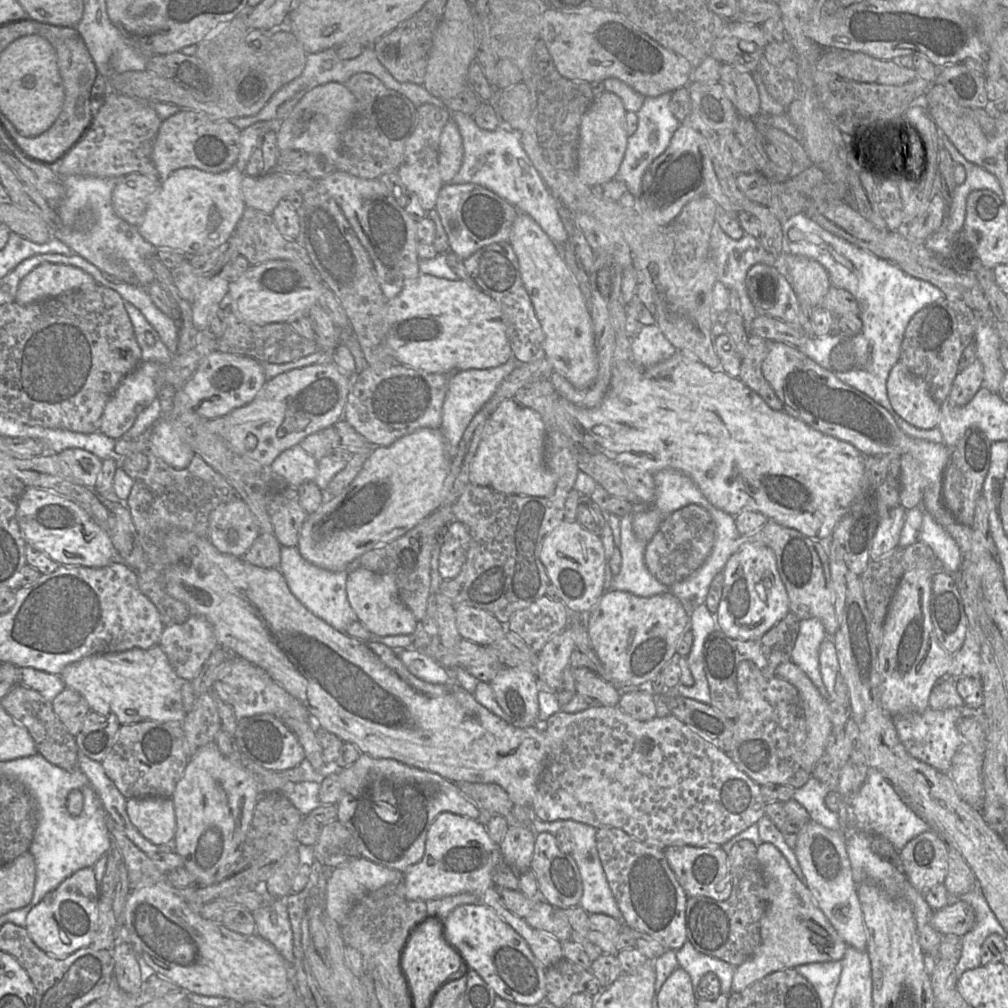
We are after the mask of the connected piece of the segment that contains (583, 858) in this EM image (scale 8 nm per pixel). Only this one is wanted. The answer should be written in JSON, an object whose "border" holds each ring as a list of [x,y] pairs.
{"border":[[[535,819],[533,823],[534,832],[549,832],[553,835],[561,829],[566,829],[572,836],[571,856],[575,860],[582,879],[583,895],[579,907],[586,910],[589,914],[605,914],[617,919],[623,924],[623,916],[609,887],[605,872],[603,870],[596,845],[597,829],[585,823],[574,820],[557,820],[553,822],[543,822]]]}

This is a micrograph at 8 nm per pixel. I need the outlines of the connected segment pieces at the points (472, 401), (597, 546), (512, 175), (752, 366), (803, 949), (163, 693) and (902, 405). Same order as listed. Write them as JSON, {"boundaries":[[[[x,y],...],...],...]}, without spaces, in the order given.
{"boundaries":[[[[513,357],[494,368],[467,369],[450,374],[447,394],[443,404],[442,425],[440,427],[450,459],[455,455],[464,431],[475,414],[493,396],[504,379],[523,363],[525,362],[520,362]]],[[[562,521],[543,540],[540,559],[550,583],[556,588],[559,600],[572,613],[590,611],[605,593],[605,549],[601,537],[584,528],[579,522]]],[[[452,113],[463,141],[463,161],[451,184],[474,183],[484,186],[513,204],[519,212],[530,215],[554,241],[563,244],[568,233],[559,214],[559,201],[545,184],[526,154],[519,135],[509,127],[494,131],[480,128],[473,116]]],[[[749,334],[747,348],[741,359],[739,379],[754,390],[774,410],[783,410],[783,404],[762,372],[762,364],[771,341]]],[[[763,842],[757,846],[757,859],[761,865],[768,891],[768,907],[760,921],[760,944],[754,954],[735,968],[731,991],[739,992],[768,974],[798,965],[818,962],[841,961],[848,945],[840,937],[823,911],[815,902],[811,891],[791,869],[786,858],[771,843]]],[[[160,646],[148,649],[131,649],[117,653],[96,654],[68,665],[59,674],[66,685],[87,701],[89,708],[103,716],[114,715],[121,725],[142,721],[181,724],[185,718],[181,687],[184,681],[178,676]]],[[[900,360],[887,379],[887,394],[893,409],[909,424],[920,429],[937,428],[941,407],[926,383]]]]}

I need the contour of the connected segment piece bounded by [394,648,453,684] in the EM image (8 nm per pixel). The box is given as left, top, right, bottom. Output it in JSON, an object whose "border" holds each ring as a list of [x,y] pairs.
{"border":[[[413,648],[394,651],[407,670],[418,679],[433,684],[447,684],[453,680],[448,669]]]}

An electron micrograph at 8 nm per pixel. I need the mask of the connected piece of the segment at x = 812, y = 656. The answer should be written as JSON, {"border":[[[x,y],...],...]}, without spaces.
{"border":[[[816,618],[800,621],[799,633],[793,647],[790,661],[796,664],[811,679],[823,697],[828,698],[819,665],[819,650],[828,634]]]}

